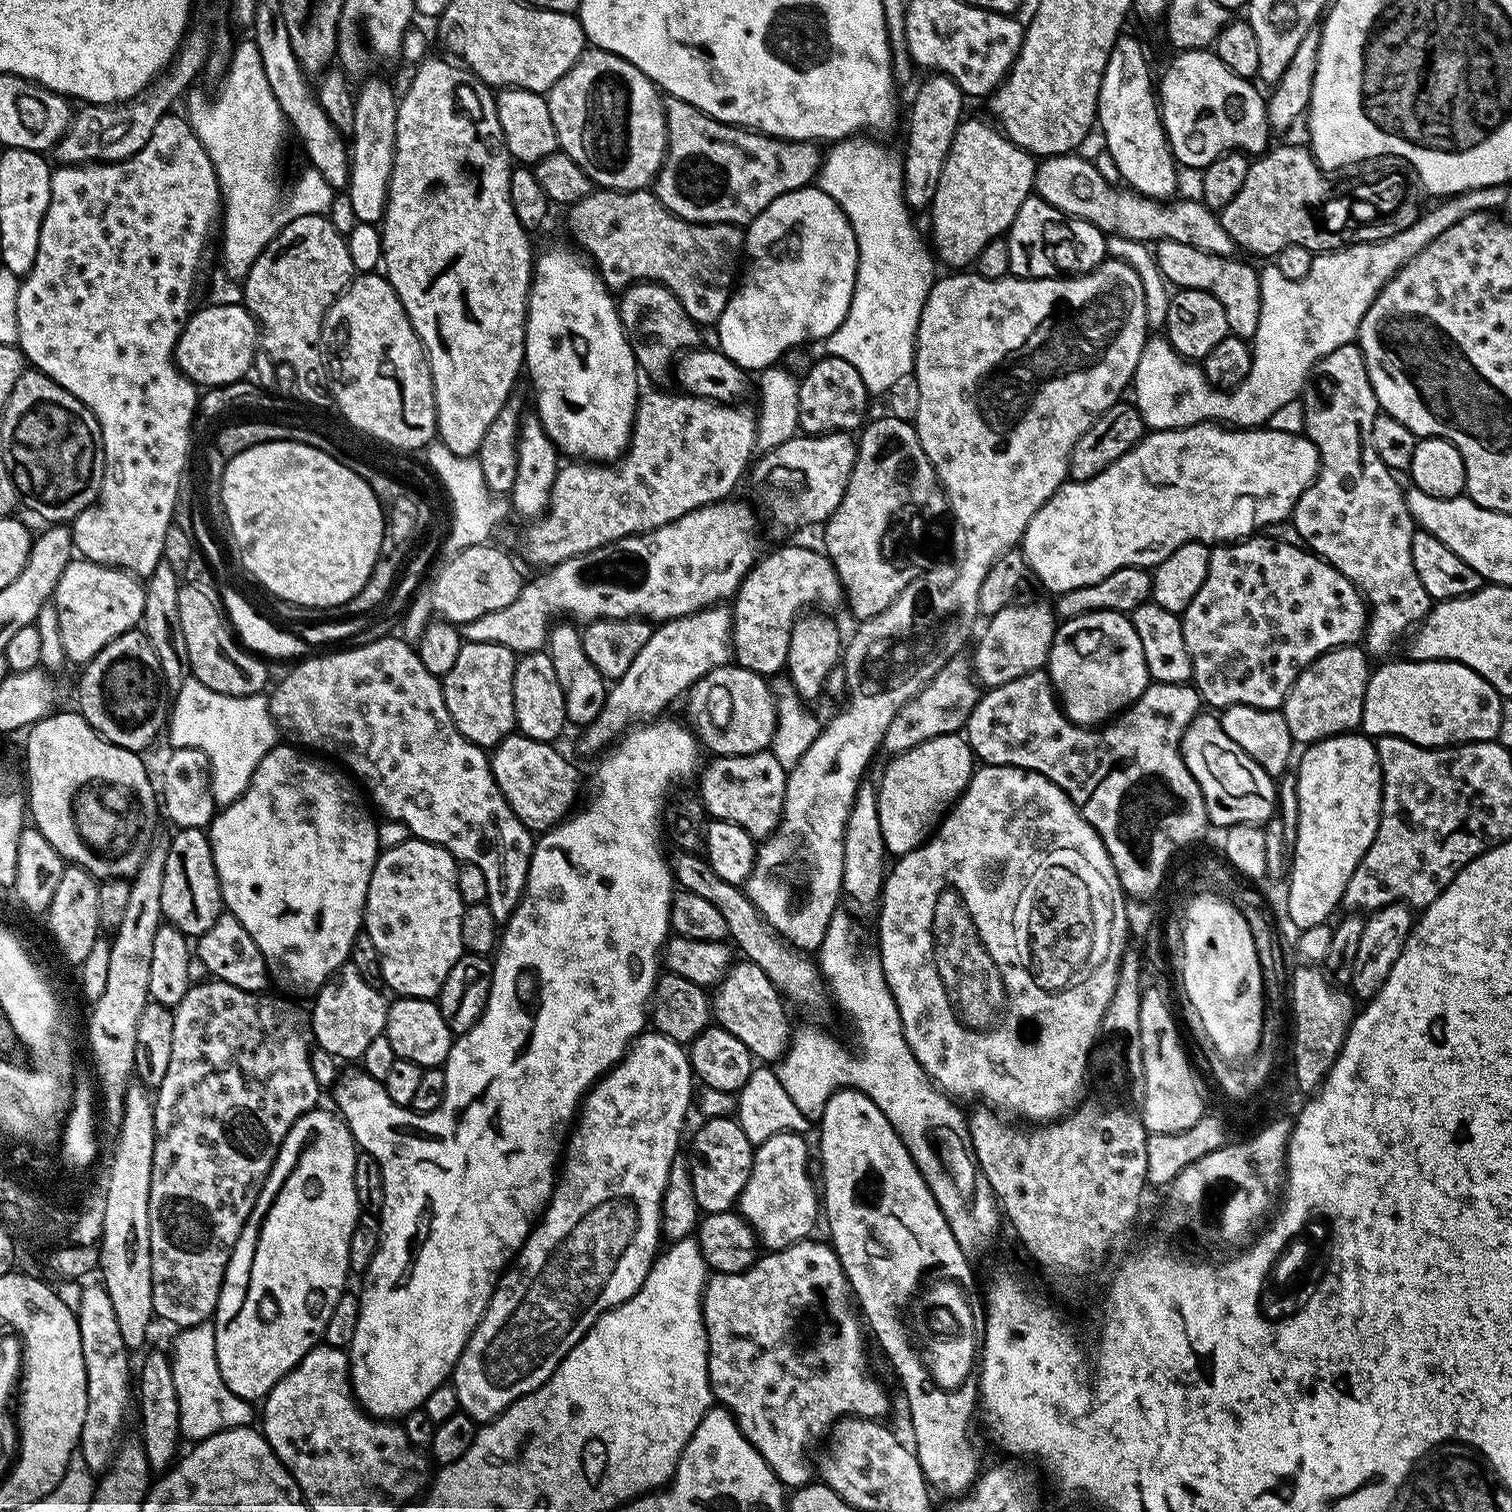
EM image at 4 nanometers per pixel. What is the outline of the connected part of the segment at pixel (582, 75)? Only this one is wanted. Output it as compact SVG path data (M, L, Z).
M589 47L546 93L550 122L554 122L559 151L578 162L597 189L609 192L647 189L655 181L664 165L664 155L668 153L668 127L664 117L666 104L663 99L660 101L660 96L661 89L653 84L649 76L642 74L638 66L626 62L613 52Z

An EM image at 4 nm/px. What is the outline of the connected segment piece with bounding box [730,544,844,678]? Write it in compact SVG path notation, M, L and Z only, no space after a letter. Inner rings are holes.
M792 544L769 556L768 553L761 555L730 604L735 663L765 678L783 673L788 662L790 634L801 613L811 609L808 608L811 604L817 604L820 610L832 610L828 608L836 608L839 604L841 607L843 600L844 588L831 558L823 551L816 549L815 552L812 548Z

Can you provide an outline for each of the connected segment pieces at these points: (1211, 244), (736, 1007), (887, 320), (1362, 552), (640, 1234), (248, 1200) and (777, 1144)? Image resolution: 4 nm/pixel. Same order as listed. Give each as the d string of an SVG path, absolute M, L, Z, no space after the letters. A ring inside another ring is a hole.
M1080 155L1041 159L1036 166L1035 195L1041 196L1046 202L1050 202L1050 206L1062 210L1067 216L1081 216L1084 220L1089 220L1105 234L1117 232L1128 240L1186 242L1186 246L1198 246L1198 250L1219 256L1230 256L1237 251L1230 234L1226 234L1220 224L1219 215L1199 199L1177 199L1175 202L1164 203L1131 190L1119 192L1086 157Z
M747 962L733 963L724 979L715 985L710 1003L715 1023L734 1034L734 1038L748 1047L757 1061L776 1062L787 1052L794 1028L788 1025L785 1001L758 966Z
M857 134L847 140L835 141L829 147L832 149L823 153L818 177L818 187L830 194L830 198L834 198L834 202L846 214L858 246L858 270L850 310L838 330L834 330L823 341L822 348L827 355L850 362L850 366L862 374L862 382L866 382L868 391L872 394L890 391L907 372L909 375L913 371L918 322L922 306L937 275L936 268L938 269L937 261L926 244L924 249L924 244L912 225L913 213L904 201L904 165L901 157L897 153L895 156L890 149L883 148L876 140L879 139Z
M1359 343L1343 344L1338 346L1338 350L1330 350L1330 354L1326 354L1312 367L1312 373L1304 383L1302 404L1303 400L1302 432L1314 442L1318 450L1320 470L1312 484L1302 490L1292 511L1290 524L1296 527L1297 534L1301 536L1299 539L1311 551L1327 564L1333 564L1364 597L1370 609L1363 639L1366 651L1372 658L1387 657L1387 652L1400 639L1403 641L1410 630L1415 629L1427 616L1434 602L1430 594L1426 594L1426 586L1422 586L1418 579L1414 558L1410 555L1414 521L1408 509L1405 489L1400 489L1396 481L1399 479L1392 469L1384 465L1382 458L1378 458L1378 450L1374 450L1374 442L1370 438L1378 405Z
M645 1030L633 1040L627 1054L605 1076L601 1076L592 1085L588 1095L584 1097L584 1102L580 1105L579 1113L574 1121L574 1127L566 1141L566 1147L562 1153L562 1167L559 1169L556 1186L552 1190L552 1196L548 1199L544 1215L539 1217L538 1223L533 1227L532 1233L528 1235L519 1252L516 1253L510 1267L500 1277L500 1282L492 1294L492 1301L484 1311L484 1317L472 1331L472 1337L466 1342L456 1363L456 1368L452 1371L450 1383L458 1394L460 1411L465 1412L470 1419L477 1422L495 1420L515 1400L544 1385L550 1378L550 1374L562 1362L564 1355L592 1329L592 1323L602 1313L609 1312L611 1308L617 1308L619 1304L625 1304L644 1284L644 1279L647 1278L652 1263L661 1251L662 1194L666 1190L666 1178L670 1178L670 1166L681 1151L680 1131L683 1130L684 1119L688 1116L688 1103L691 1105L694 1100L692 1084L694 1085L694 1073L692 1064L688 1061L685 1045L666 1038L661 1032Z
M215 978L205 979L205 984L193 983L186 998L174 1009L174 1043L170 1049L170 1067L166 1069L166 1078L162 1086L154 1092L154 1130L156 1141L153 1150L153 1173L150 1174L149 1194L149 1228L150 1228L150 1274L153 1280L153 1313L157 1317L176 1324L177 1329L189 1328L213 1319L218 1302L220 1287L224 1281L224 1271L232 1253L242 1226L250 1220L250 1210L264 1185L264 1179L272 1169L278 1150L294 1122L306 1113L313 1111L322 1095L314 1071L311 1069L310 1051L310 1016L295 1004L295 999L283 995L268 996L264 992L247 992L238 990Z
M780 1132L755 1145L752 1153L752 1169L750 1178L746 1178L746 1186L738 1201L738 1211L745 1222L756 1232L757 1241L765 1244L765 1249L779 1250L796 1244L799 1240L809 1239L816 1228L816 1219L822 1216L822 1200L818 1188L812 1185L812 1176L808 1173L808 1144L799 1132Z

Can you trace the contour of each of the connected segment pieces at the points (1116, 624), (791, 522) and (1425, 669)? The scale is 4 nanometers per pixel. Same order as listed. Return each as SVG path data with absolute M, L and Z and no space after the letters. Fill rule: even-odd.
M1087 612L1065 620L1057 627L1056 637L1050 646L1046 665L1052 688L1064 710L1074 724L1100 726L1125 711L1148 689L1150 677L1148 663L1142 654L1142 638L1138 638L1131 619L1122 612Z
M825 432L822 436L797 434L782 442L776 449L765 451L751 465L750 480L756 483L760 491L760 500L768 507L772 520L780 528L804 528L807 524L823 525L838 510L838 502L842 502L842 494L846 494L846 486L856 461L857 441L846 432Z
M1389 659L1384 662L1389 664L1371 669L1360 723L1360 728L1369 737L1397 736L1423 748L1447 748L1458 744L1496 740L1498 722L1502 722L1502 697L1493 684L1470 670L1470 666L1453 660L1403 659Z

